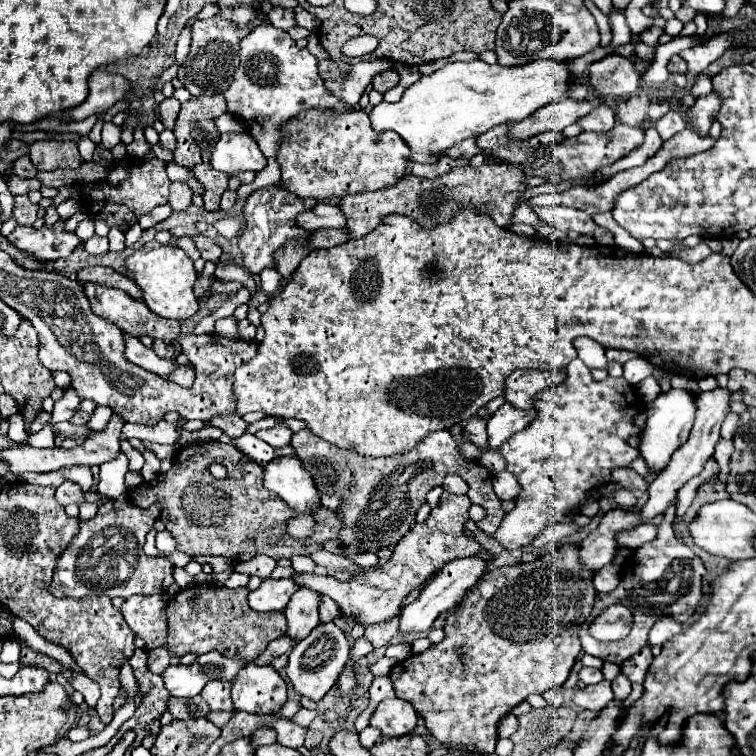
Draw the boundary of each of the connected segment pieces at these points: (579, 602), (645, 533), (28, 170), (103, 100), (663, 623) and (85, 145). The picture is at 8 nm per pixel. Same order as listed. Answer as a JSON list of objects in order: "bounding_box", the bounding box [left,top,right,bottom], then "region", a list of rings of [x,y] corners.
[{"bounding_box":[390,544,596,752],"region":[[[566,544],[564,548],[560,548],[560,552],[552,558],[552,552],[540,556],[534,562],[528,564],[516,564],[516,566],[506,566],[506,568],[496,568],[484,574],[484,578],[478,582],[478,586],[470,588],[470,592],[466,594],[466,598],[448,614],[446,624],[444,624],[444,640],[440,644],[432,644],[428,650],[424,650],[422,654],[410,656],[402,662],[398,662],[392,672],[390,672],[390,680],[394,684],[396,690],[396,698],[410,702],[426,720],[426,728],[432,732],[432,736],[436,740],[440,740],[442,744],[448,746],[474,746],[482,752],[494,752],[496,748],[496,726],[500,722],[502,716],[506,716],[516,704],[520,704],[522,700],[526,700],[530,694],[542,694],[548,688],[554,686],[562,686],[572,670],[572,664],[580,652],[580,642],[578,642],[578,628],[582,622],[586,622],[586,618],[592,612],[592,604],[596,598],[596,590],[592,584],[594,574],[586,574],[586,570],[582,570],[582,566],[578,566],[578,548],[574,544]]]},{"bounding_box":[616,524,656,550],"region":[[[642,524],[642,526],[636,526],[632,530],[618,532],[616,534],[616,544],[636,550],[638,546],[642,546],[644,542],[648,542],[650,538],[654,538],[654,534],[656,534],[656,526],[654,524]]]},{"bounding_box":[12,156,36,178],"region":[[[28,156],[18,158],[18,160],[14,162],[12,170],[14,170],[14,174],[18,174],[18,176],[22,176],[22,178],[32,178],[32,176],[36,176],[36,168],[34,168],[34,164],[30,162]]]},{"bounding_box":[60,68,130,120],"region":[[[96,68],[90,74],[88,86],[90,86],[90,94],[84,100],[84,104],[78,106],[78,108],[60,112],[62,118],[84,120],[84,118],[88,118],[92,114],[100,116],[130,92],[130,84],[128,84],[128,80],[124,76],[106,72],[104,68]]]},{"bounding_box":[650,616,682,646],"region":[[[662,616],[660,620],[654,622],[654,626],[650,630],[650,644],[652,646],[664,646],[666,640],[670,640],[672,636],[676,636],[680,632],[682,632],[682,624],[680,622],[676,622],[670,616],[668,618]]]},{"bounding_box":[78,136,96,162],"region":[[[80,136],[80,140],[78,140],[78,148],[80,148],[80,154],[82,154],[84,162],[90,162],[90,160],[92,160],[92,154],[94,154],[94,148],[96,148],[96,144],[94,144],[88,136]]]}]

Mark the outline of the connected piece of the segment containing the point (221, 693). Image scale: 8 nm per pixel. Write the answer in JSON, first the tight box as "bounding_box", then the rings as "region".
{"bounding_box":[202,680,234,712],"region":[[[210,680],[202,690],[202,698],[208,702],[210,710],[232,712],[234,706],[232,706],[230,690],[232,690],[232,682],[230,680]]]}

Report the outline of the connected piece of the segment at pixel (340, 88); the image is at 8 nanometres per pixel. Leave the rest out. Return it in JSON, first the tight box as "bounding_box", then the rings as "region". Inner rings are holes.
{"bounding_box":[326,60,394,106],"region":[[[364,60],[358,62],[350,68],[350,72],[344,76],[344,80],[328,80],[326,88],[340,96],[344,102],[356,106],[364,88],[372,82],[374,76],[390,70],[394,66],[394,62],[390,60]]]}

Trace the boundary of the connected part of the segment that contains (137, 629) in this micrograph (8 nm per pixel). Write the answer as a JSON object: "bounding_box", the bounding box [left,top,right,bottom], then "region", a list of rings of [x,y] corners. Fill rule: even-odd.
{"bounding_box":[120,594,167,648],"region":[[[162,594],[150,596],[130,596],[124,600],[124,604],[120,606],[120,612],[126,620],[126,624],[134,630],[136,636],[146,640],[146,648],[158,648],[166,644],[167,631],[167,617],[165,614],[166,598]]]}

